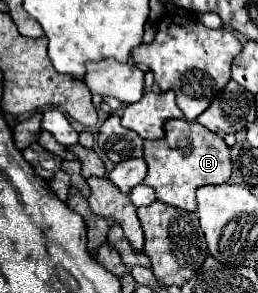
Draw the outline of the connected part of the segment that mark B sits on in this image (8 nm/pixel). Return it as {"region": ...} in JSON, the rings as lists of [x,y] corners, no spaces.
{"region":[[[169,120],[165,124],[165,136],[159,140],[145,142],[145,160],[149,172],[145,184],[153,186],[157,200],[193,212],[195,210],[195,190],[203,184],[225,184],[231,176],[229,146],[215,132],[207,130],[199,122]]]}

